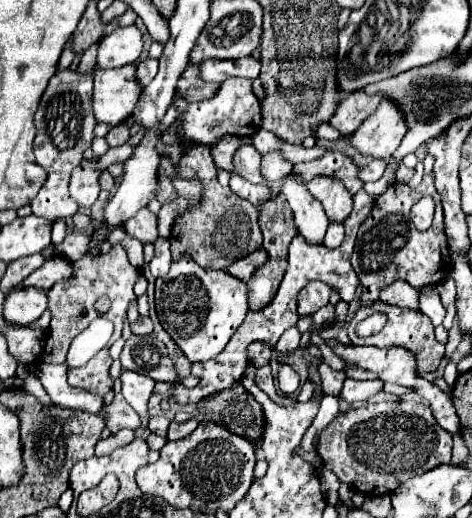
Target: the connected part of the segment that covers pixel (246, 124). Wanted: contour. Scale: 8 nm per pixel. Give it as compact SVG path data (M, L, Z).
M227 78L223 84L221 84L221 88L219 88L219 92L211 98L211 100L205 100L205 102L195 102L195 104L191 104L191 102L187 102L179 92L175 92L175 96L173 96L173 104L177 106L177 120L181 122L179 124L179 128L177 128L177 142L173 144L173 146L167 146L167 144L163 144L163 142L159 142L159 158L169 158L171 160L171 164L175 166L175 170L177 170L177 166L179 166L179 160L181 160L181 156L183 156L183 152L185 152L185 146L191 142L191 144L203 144L203 146L213 146L215 142L219 142L223 136L227 136L227 134L233 134L233 136L251 136L251 134L255 134L255 130L259 130L261 128L261 106L259 106L259 100L257 100L257 96L253 94L253 90L251 90L251 82L247 80L247 78Z

